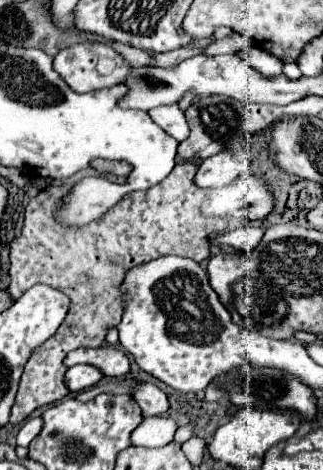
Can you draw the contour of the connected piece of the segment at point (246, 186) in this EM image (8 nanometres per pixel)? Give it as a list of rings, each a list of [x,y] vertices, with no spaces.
[[[246,171],[242,179],[226,187],[212,191],[210,199],[204,203],[204,215],[218,217],[240,217],[250,221],[262,221],[274,209],[274,193],[268,183],[256,177],[252,171]]]

